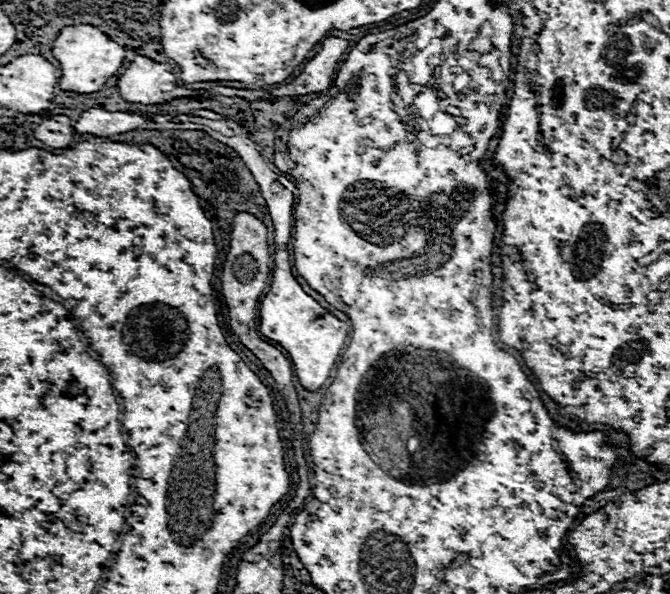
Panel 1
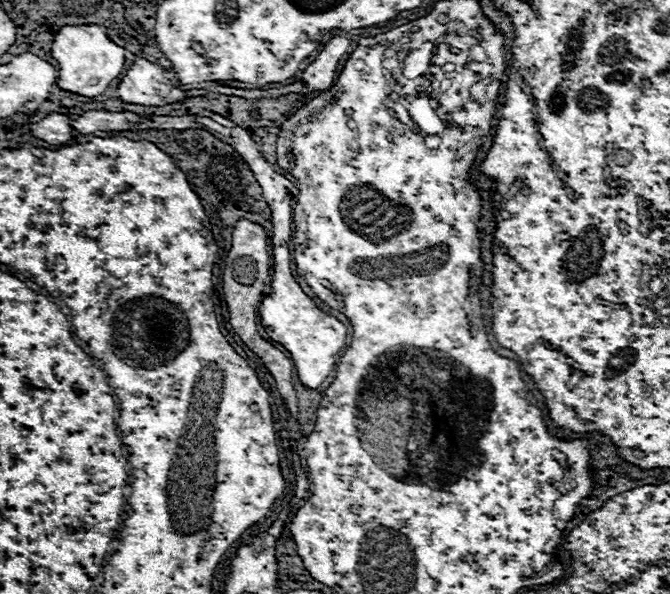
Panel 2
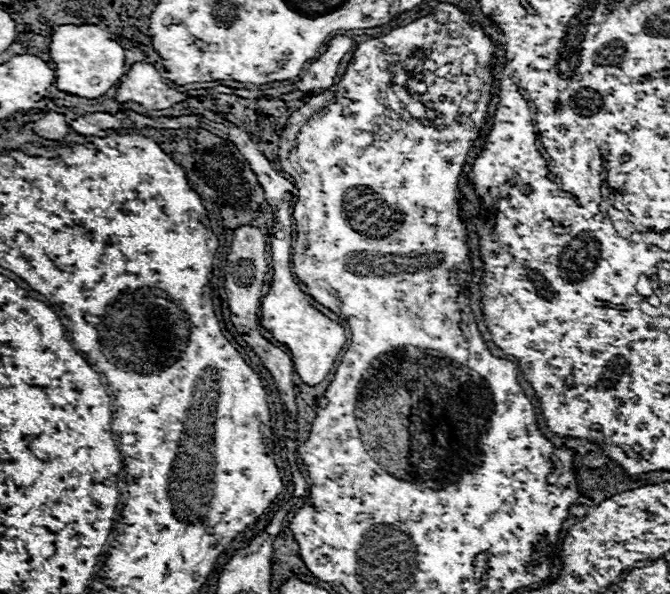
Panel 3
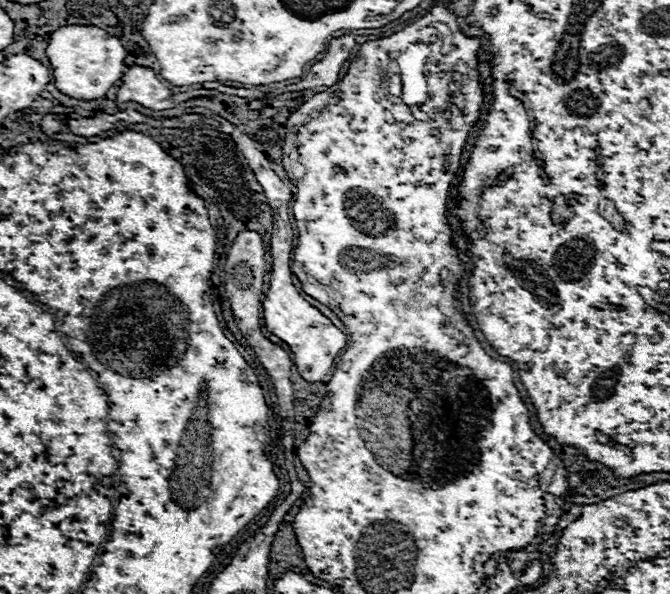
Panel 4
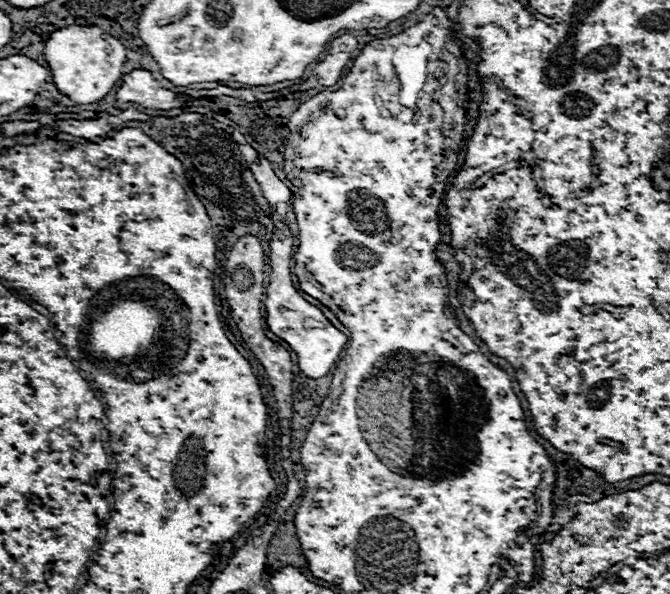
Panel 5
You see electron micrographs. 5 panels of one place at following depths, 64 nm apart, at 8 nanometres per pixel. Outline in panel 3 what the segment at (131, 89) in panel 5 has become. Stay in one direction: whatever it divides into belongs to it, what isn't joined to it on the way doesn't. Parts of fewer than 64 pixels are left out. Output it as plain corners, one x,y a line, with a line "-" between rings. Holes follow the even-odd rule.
136,62
120,80
116,100
118,102
136,102
148,110
164,110
190,94
176,92
162,82
158,70
146,62

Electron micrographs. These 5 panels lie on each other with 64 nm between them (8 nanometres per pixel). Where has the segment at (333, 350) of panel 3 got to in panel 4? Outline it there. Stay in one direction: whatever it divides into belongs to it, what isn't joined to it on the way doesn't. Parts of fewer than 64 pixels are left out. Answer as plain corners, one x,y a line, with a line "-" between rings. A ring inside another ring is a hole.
272,240
272,280
270,288
264,298
264,326
268,332
276,334
280,340
284,340
292,354
294,364
300,372
300,376
308,382
320,382
332,368
334,358
342,352
346,346
346,334
340,332
320,310
316,310
312,304
308,304
296,286
292,284
292,272
290,272
290,256
292,256
292,240
-
320,324
320,326
312,326

